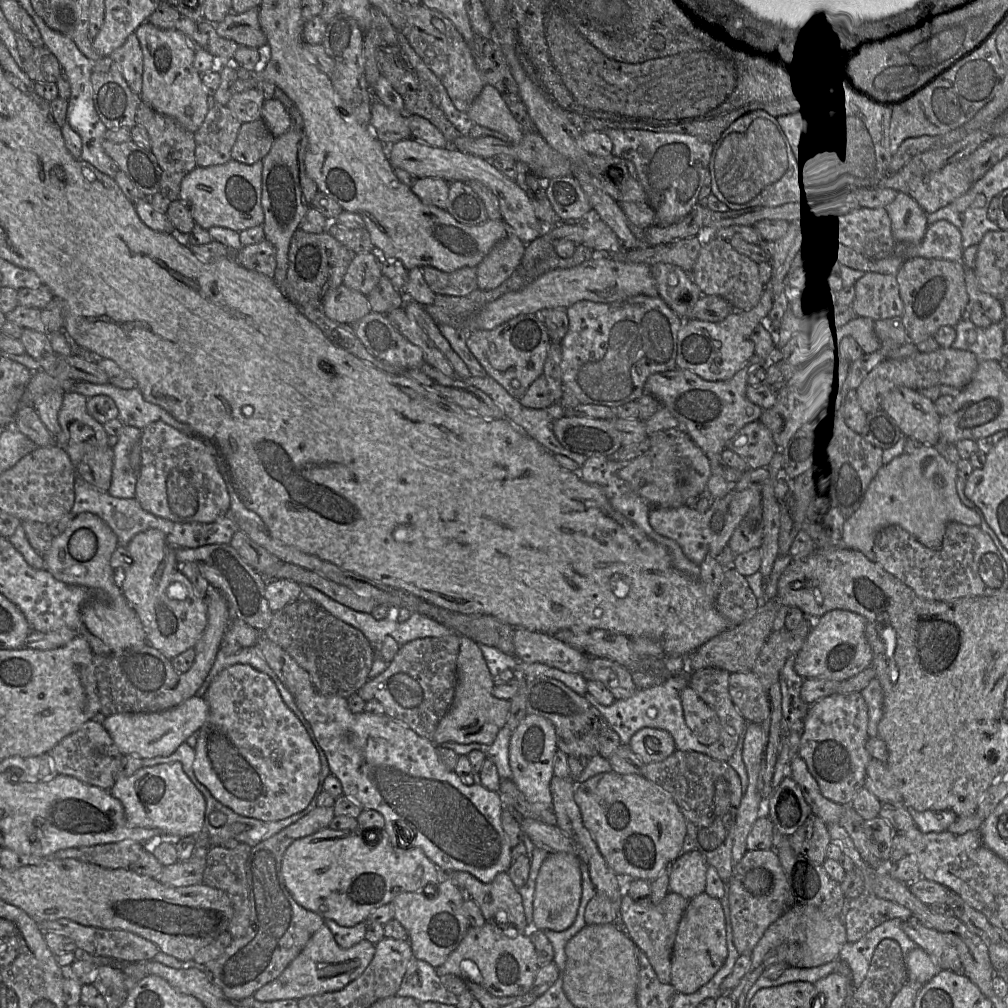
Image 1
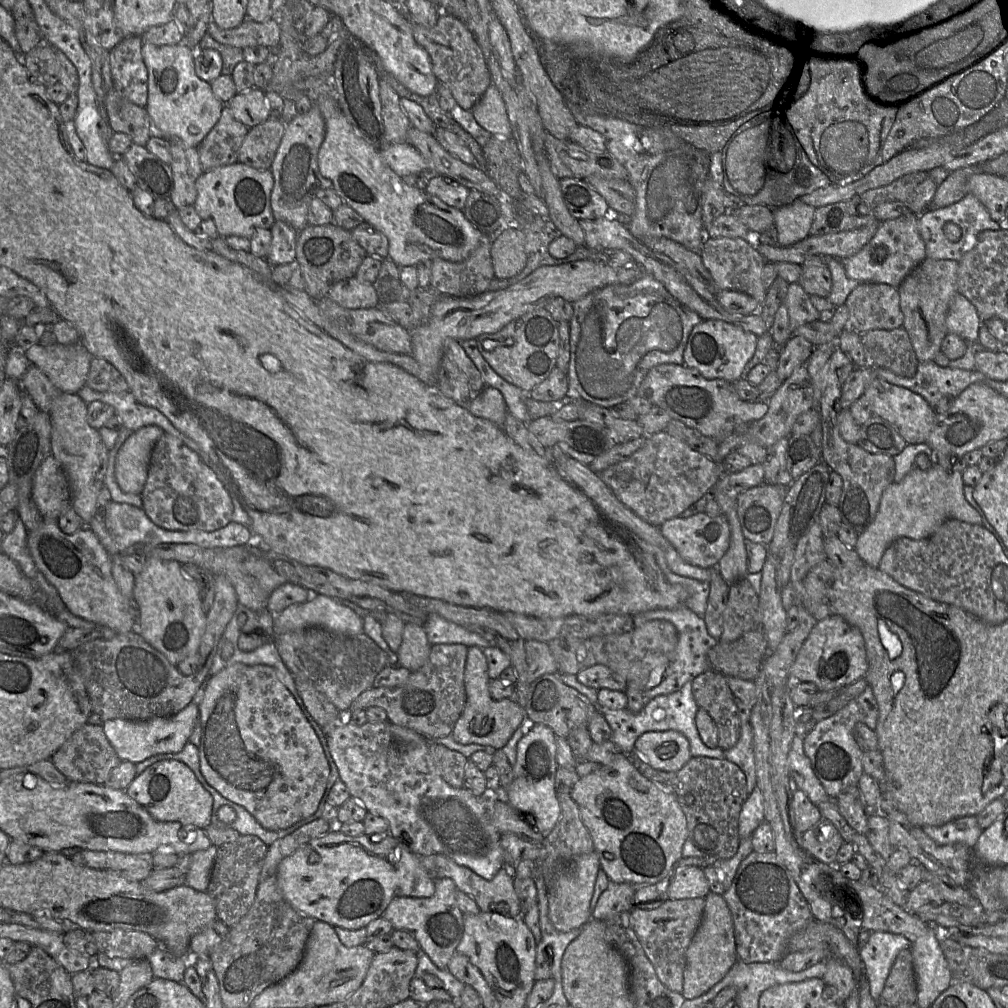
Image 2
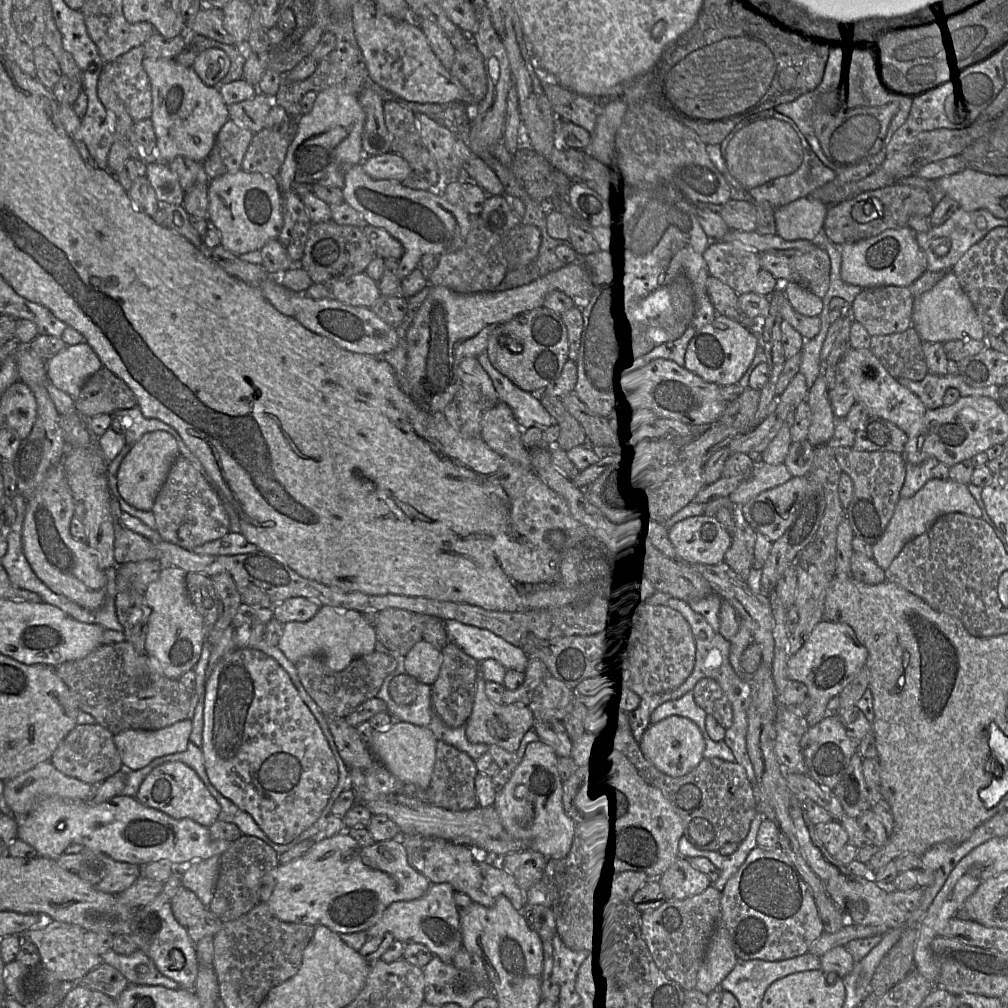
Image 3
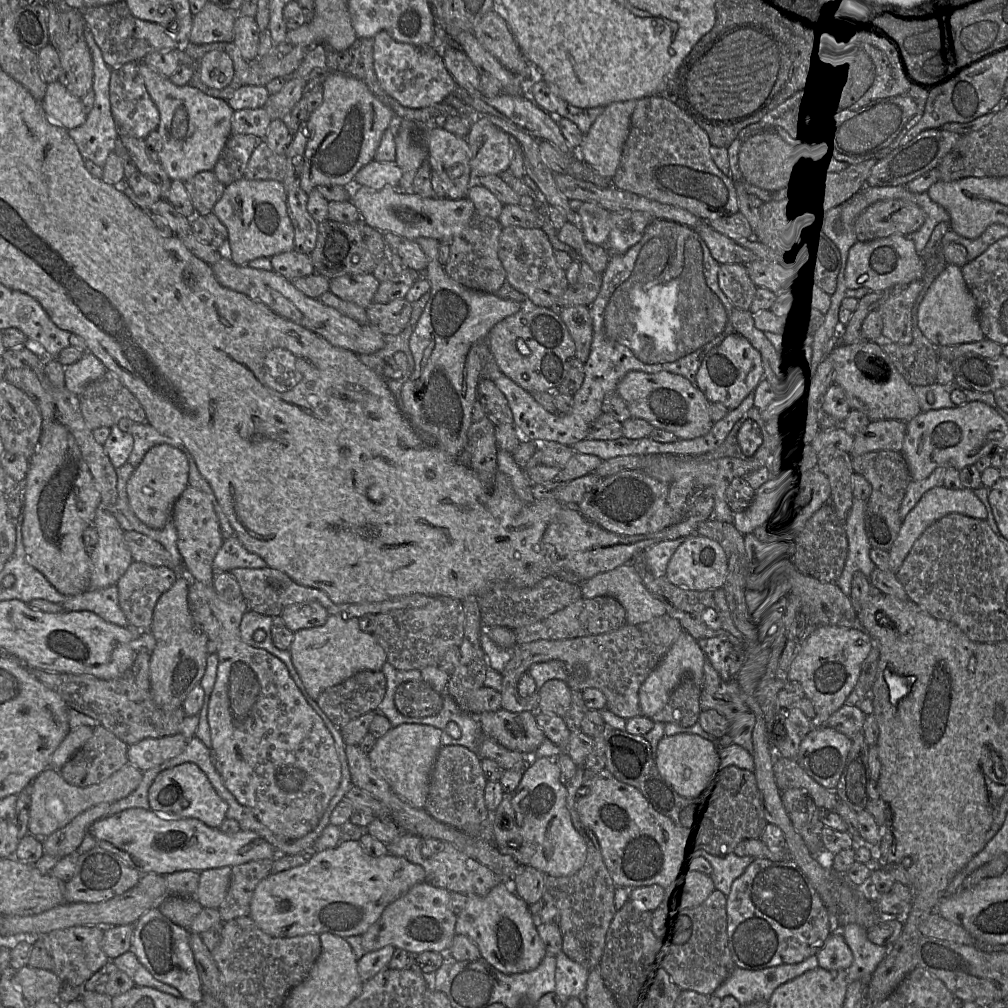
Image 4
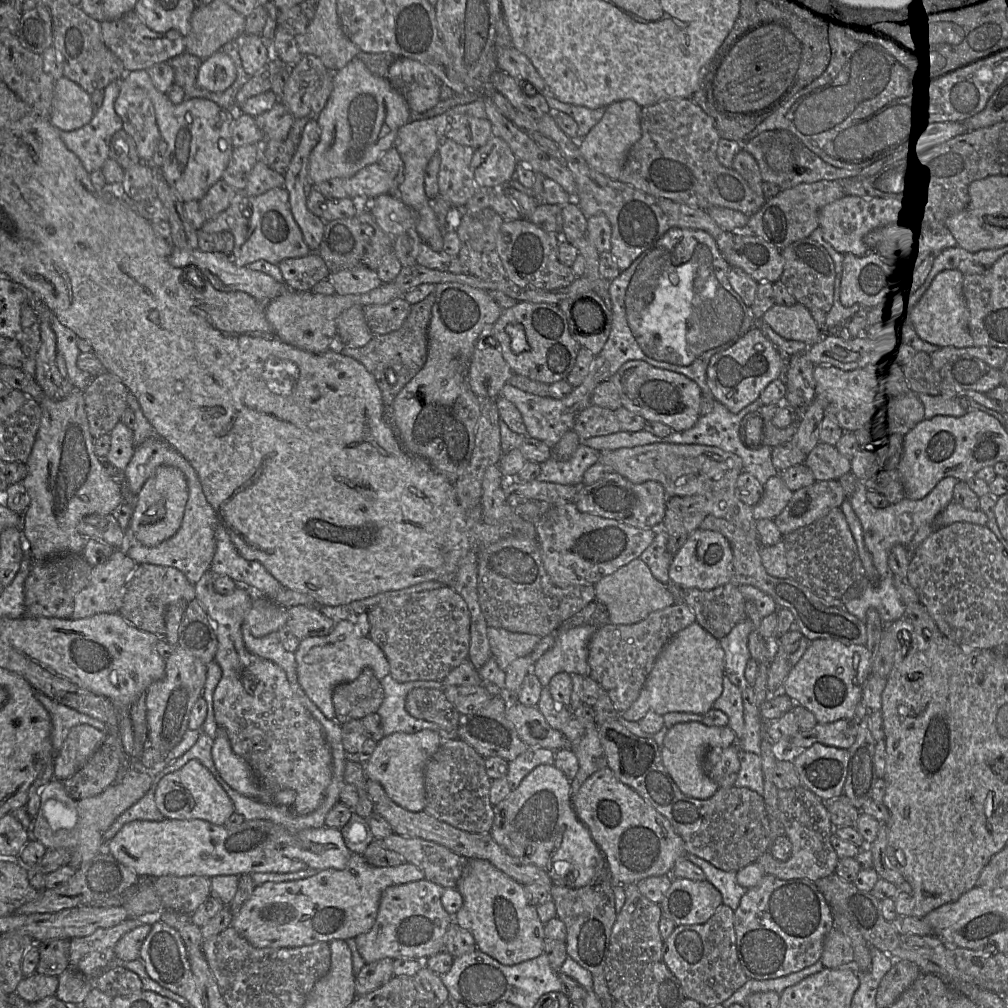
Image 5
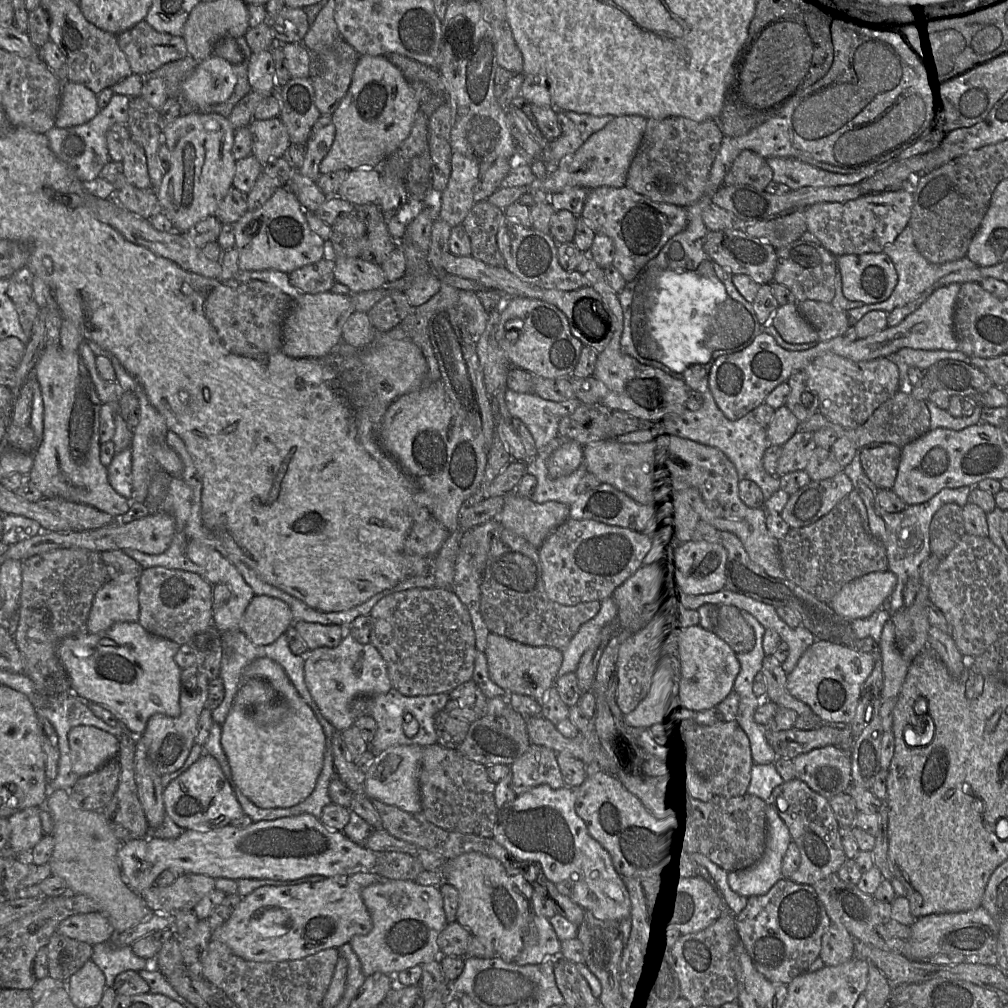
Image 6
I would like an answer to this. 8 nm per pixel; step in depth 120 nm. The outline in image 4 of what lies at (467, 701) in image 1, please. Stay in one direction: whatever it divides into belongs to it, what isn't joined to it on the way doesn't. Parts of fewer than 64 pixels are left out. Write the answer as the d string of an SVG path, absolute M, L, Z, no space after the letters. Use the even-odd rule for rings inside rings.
M500 708L496 711L483 712L477 716L484 736L496 740L507 749L523 754L533 753L546 739L543 730L536 722L533 711L511 712Z

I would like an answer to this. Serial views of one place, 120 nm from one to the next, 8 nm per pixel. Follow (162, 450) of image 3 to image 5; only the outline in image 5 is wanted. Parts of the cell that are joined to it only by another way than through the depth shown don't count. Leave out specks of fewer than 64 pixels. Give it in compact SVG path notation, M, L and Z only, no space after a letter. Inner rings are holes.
M160 466L146 480L136 497L136 505L129 528L143 545L154 547L171 538L179 530L188 499L188 485L184 473L173 466Z

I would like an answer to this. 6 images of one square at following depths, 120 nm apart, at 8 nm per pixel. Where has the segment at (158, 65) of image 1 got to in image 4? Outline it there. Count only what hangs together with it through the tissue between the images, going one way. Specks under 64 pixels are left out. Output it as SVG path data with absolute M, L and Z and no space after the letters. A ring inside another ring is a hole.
M145 63L139 71L159 115L157 131L162 138L159 163L170 180L185 182L201 171L212 171L231 134L234 110L223 99L209 96L190 84L176 86Z

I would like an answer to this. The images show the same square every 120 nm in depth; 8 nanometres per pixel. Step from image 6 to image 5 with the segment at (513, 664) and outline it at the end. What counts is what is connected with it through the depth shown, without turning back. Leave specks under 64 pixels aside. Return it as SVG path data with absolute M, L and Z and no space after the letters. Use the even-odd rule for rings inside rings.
M488 626L487 635L491 655L501 670L505 670L515 659L529 654L540 640L540 636L512 632Z

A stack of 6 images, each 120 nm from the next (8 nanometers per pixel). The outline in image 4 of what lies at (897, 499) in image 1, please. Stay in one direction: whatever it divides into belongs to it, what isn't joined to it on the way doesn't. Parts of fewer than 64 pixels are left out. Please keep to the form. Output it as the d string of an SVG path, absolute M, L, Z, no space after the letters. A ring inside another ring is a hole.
M943 486L931 488L923 494L918 503L902 520L899 534L889 550L890 567L896 572L902 565L915 541L934 522L950 513L959 513L972 518L987 520L987 510L984 504L974 494L973 490L962 487L960 489L949 489Z

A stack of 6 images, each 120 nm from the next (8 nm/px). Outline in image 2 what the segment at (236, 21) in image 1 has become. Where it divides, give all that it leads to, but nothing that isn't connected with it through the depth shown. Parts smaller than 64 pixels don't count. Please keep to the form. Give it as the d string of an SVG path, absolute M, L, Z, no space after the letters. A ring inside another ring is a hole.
M247 18L233 29L221 29L216 23L210 21L207 32L221 44L241 49L258 45L271 48L279 44L281 27L274 18L269 18L263 22Z

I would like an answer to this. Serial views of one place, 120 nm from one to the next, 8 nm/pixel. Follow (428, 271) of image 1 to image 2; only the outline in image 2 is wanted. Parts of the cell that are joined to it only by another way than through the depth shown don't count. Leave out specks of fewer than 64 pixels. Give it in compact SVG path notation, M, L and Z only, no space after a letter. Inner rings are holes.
M485 236L469 257L460 262L433 259L430 286L443 295L455 297L472 297L487 292L495 278L492 240L493 236Z

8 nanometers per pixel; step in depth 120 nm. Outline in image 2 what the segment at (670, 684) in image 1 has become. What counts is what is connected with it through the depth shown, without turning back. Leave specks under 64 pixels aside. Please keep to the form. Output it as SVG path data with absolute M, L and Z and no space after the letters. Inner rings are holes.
M692 682L685 683L681 689L667 695L659 695L651 699L645 707L638 713L634 714L627 708L618 711L609 711L598 709L612 730L612 742L617 746L621 753L630 755L634 752L636 740L645 732L663 732L663 731L678 731L682 733L690 744L690 752L693 757L709 757L715 759L725 758L725 751L720 747L709 748L707 747L697 730L695 724L695 717L699 709L695 702L692 693Z

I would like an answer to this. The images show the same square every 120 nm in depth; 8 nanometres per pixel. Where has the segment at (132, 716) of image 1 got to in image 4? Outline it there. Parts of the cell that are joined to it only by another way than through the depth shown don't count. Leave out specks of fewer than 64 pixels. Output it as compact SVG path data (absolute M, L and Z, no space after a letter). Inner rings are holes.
M181 733L161 738L145 738L128 746L128 763L144 772L177 756L187 744L187 739Z

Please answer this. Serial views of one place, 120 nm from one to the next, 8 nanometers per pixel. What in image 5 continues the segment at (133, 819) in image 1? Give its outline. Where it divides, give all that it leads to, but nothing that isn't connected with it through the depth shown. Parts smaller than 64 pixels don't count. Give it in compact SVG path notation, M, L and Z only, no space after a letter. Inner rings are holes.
M197 759L190 760L179 770L161 778L156 789L155 802L166 818L178 820L202 819L215 825L224 825L227 819L235 813L227 792Z

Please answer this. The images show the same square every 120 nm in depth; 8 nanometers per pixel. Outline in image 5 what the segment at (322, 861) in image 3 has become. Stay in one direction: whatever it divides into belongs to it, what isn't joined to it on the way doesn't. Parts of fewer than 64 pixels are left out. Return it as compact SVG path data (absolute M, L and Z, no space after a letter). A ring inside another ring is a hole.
M352 853L347 867L343 870L330 868L300 880L265 882L256 886L234 915L231 926L256 948L294 948L321 941L356 938L371 930L377 918L382 893L387 887L423 879L424 872L409 862L393 867L376 867L369 864L363 855Z

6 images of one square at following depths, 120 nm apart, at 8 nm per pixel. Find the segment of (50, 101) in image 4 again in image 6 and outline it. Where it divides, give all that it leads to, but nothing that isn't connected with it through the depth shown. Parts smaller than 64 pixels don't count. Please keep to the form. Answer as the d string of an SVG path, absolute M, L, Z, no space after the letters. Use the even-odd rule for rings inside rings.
M63 81L55 127L68 128L85 124L98 112L97 95L82 84Z

